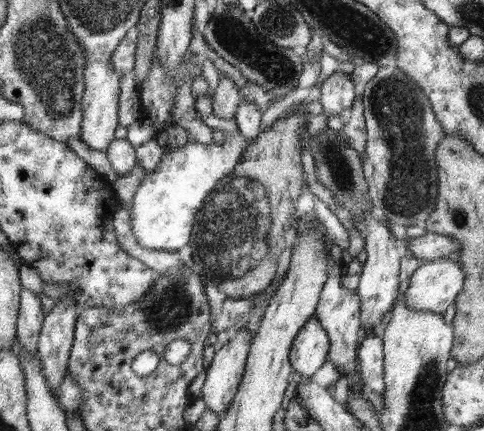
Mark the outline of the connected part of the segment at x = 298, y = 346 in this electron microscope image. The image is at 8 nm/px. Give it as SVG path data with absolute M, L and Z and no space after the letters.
M317 318L311 319L294 340L291 351L291 364L294 364L295 373L302 378L313 377L313 374L323 366L327 350L329 350L328 332Z

